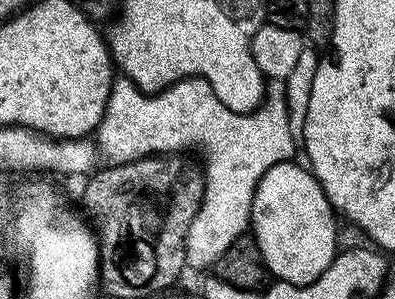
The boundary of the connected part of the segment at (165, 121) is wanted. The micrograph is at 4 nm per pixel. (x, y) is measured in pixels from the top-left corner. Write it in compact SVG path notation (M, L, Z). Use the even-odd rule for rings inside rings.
M115 79L110 86L104 118L96 129L96 147L107 165L127 164L133 160L143 160L145 156L159 154L186 154L189 153L189 148L198 148L202 155L200 164L206 177L206 189L202 205L198 207L195 216L189 217L188 227L185 229L186 263L191 269L213 269L226 247L249 229L252 198L256 194L260 178L264 178L264 174L272 170L272 166L295 155L293 152L296 141L292 138L292 130L288 130L286 81L269 81L263 102L255 112L233 112L228 110L228 106L224 106L224 102L220 102L220 98L216 98L207 80L177 80L162 92L147 94L140 91L130 80Z

